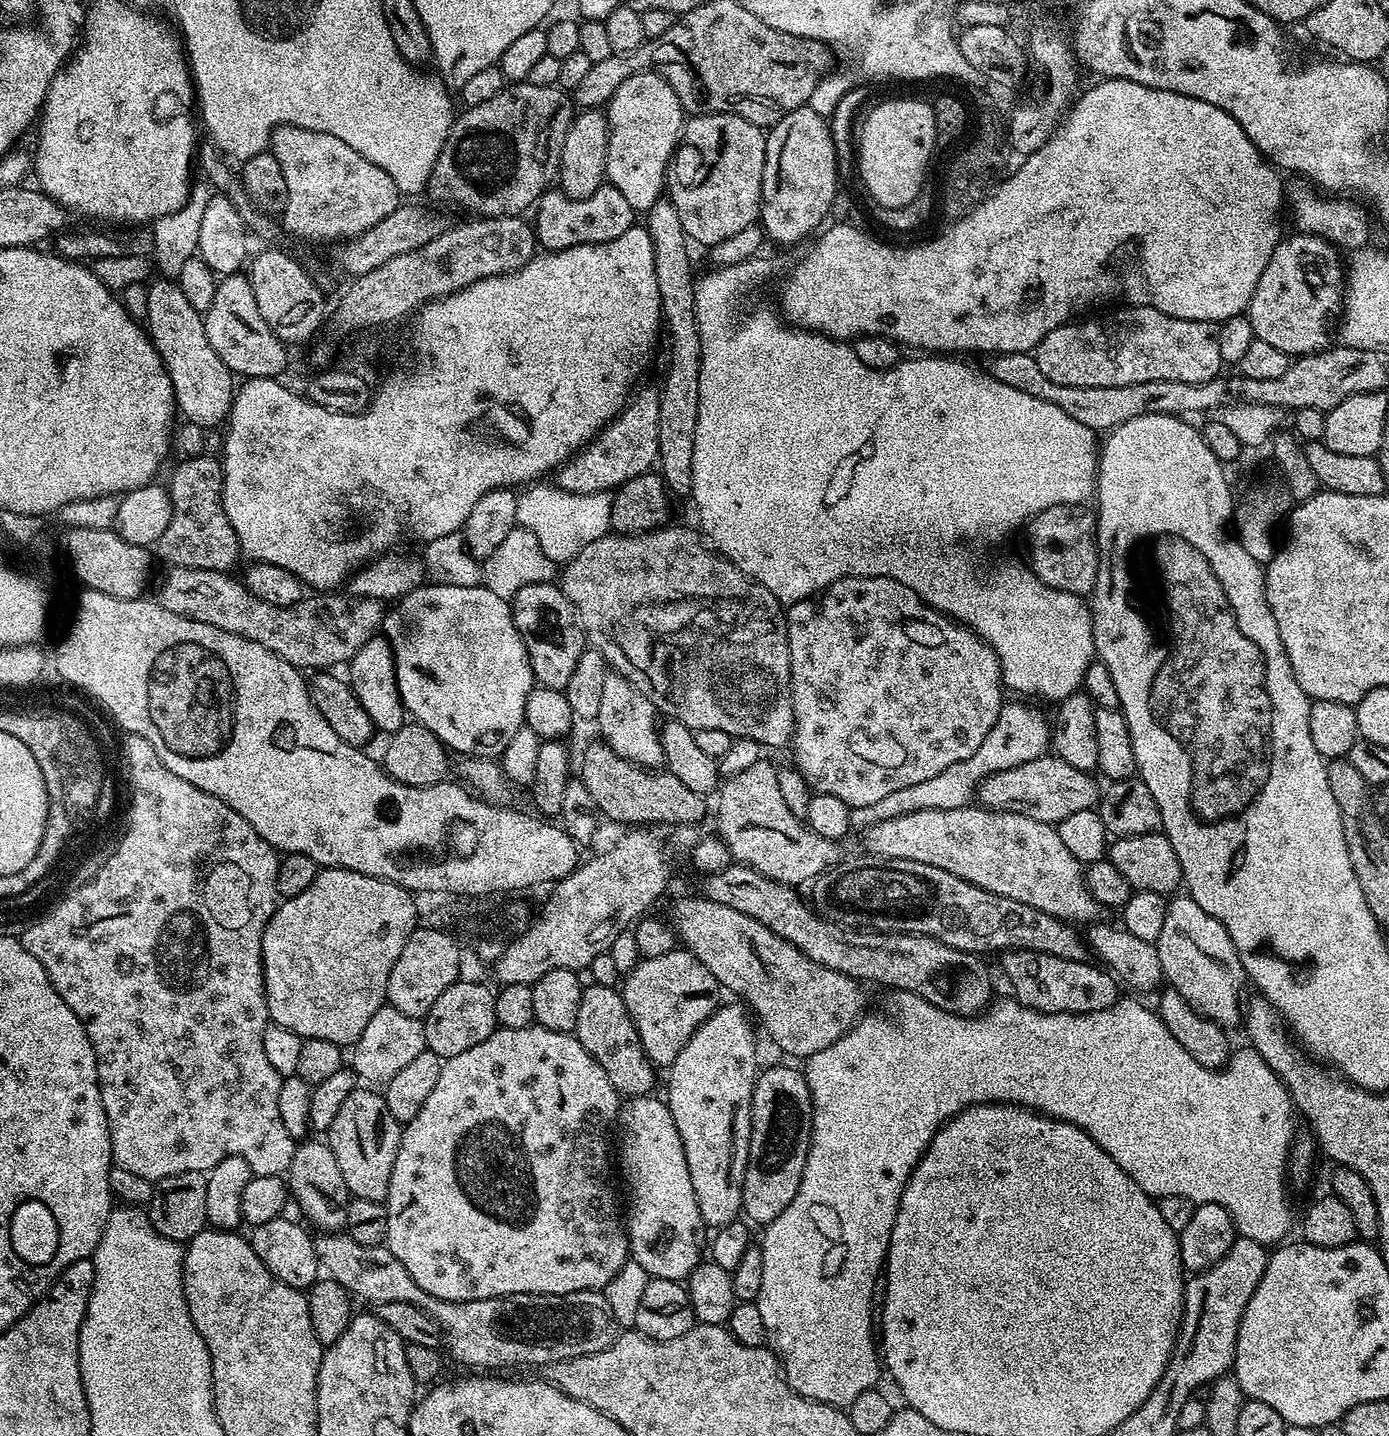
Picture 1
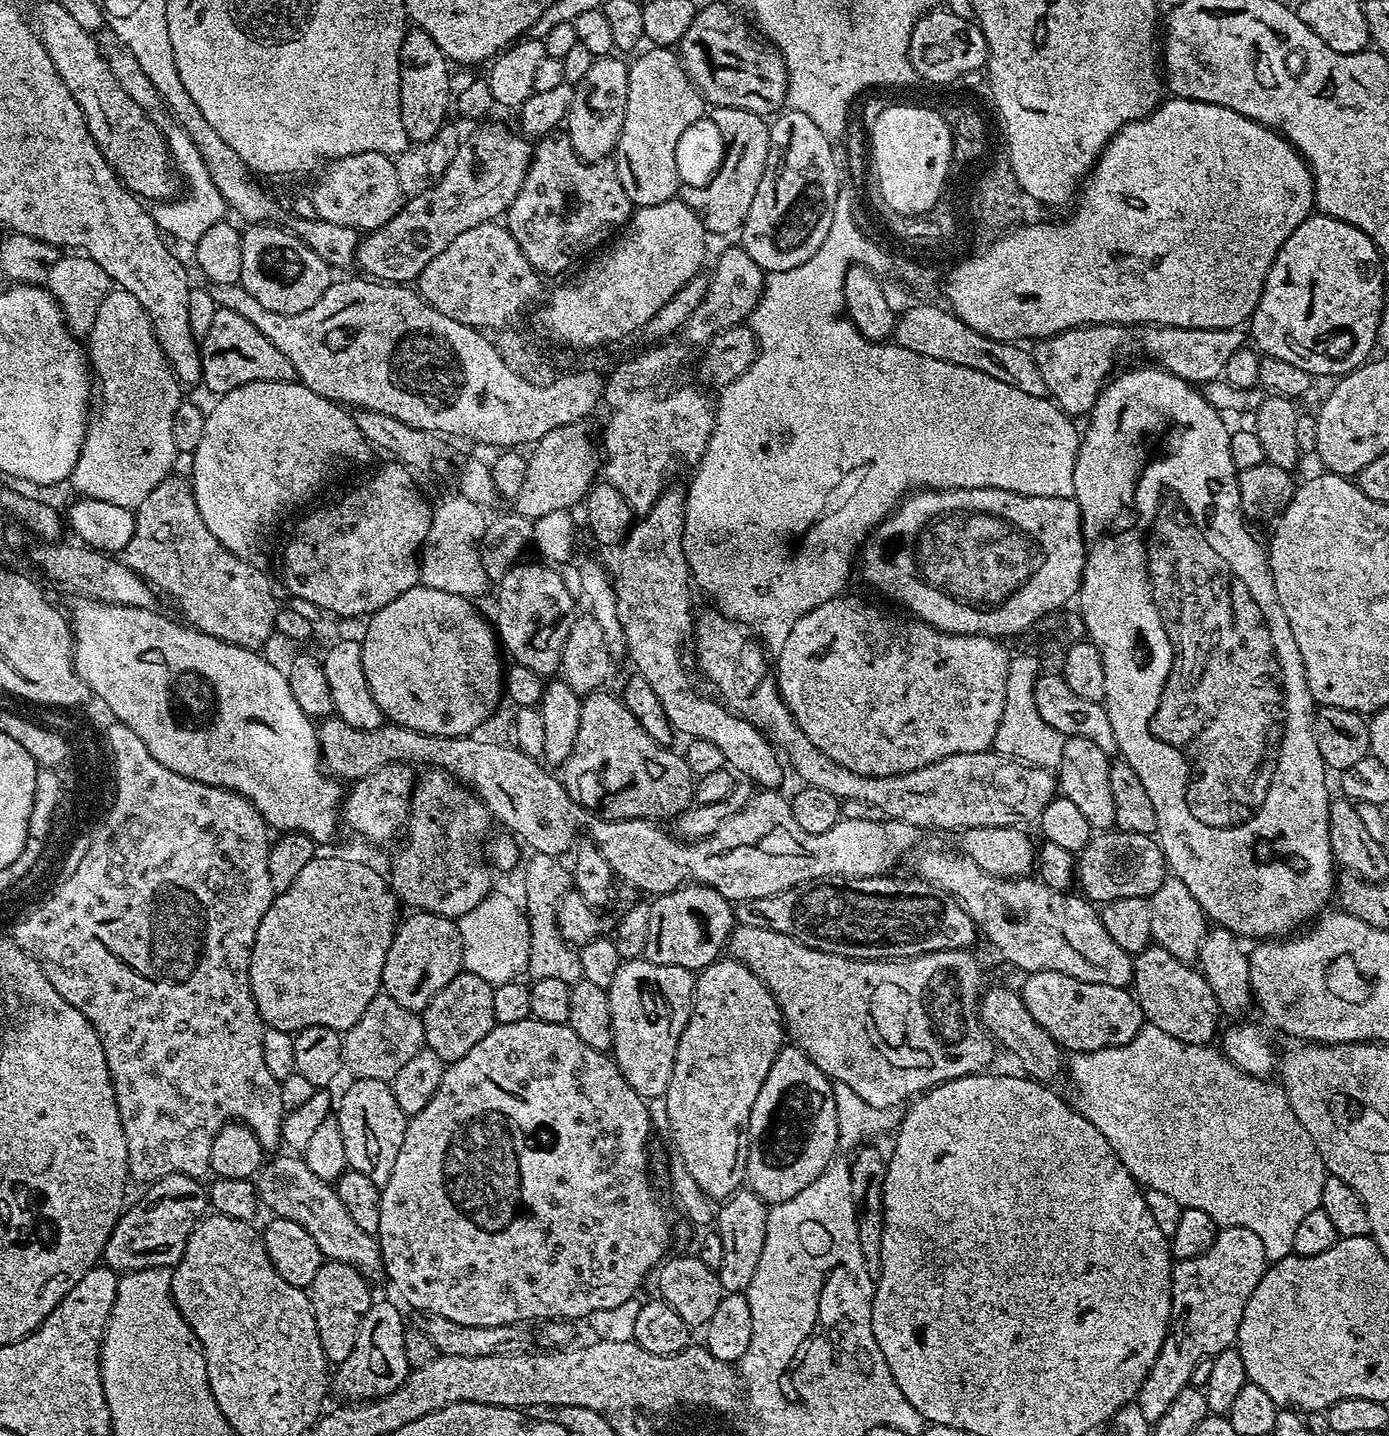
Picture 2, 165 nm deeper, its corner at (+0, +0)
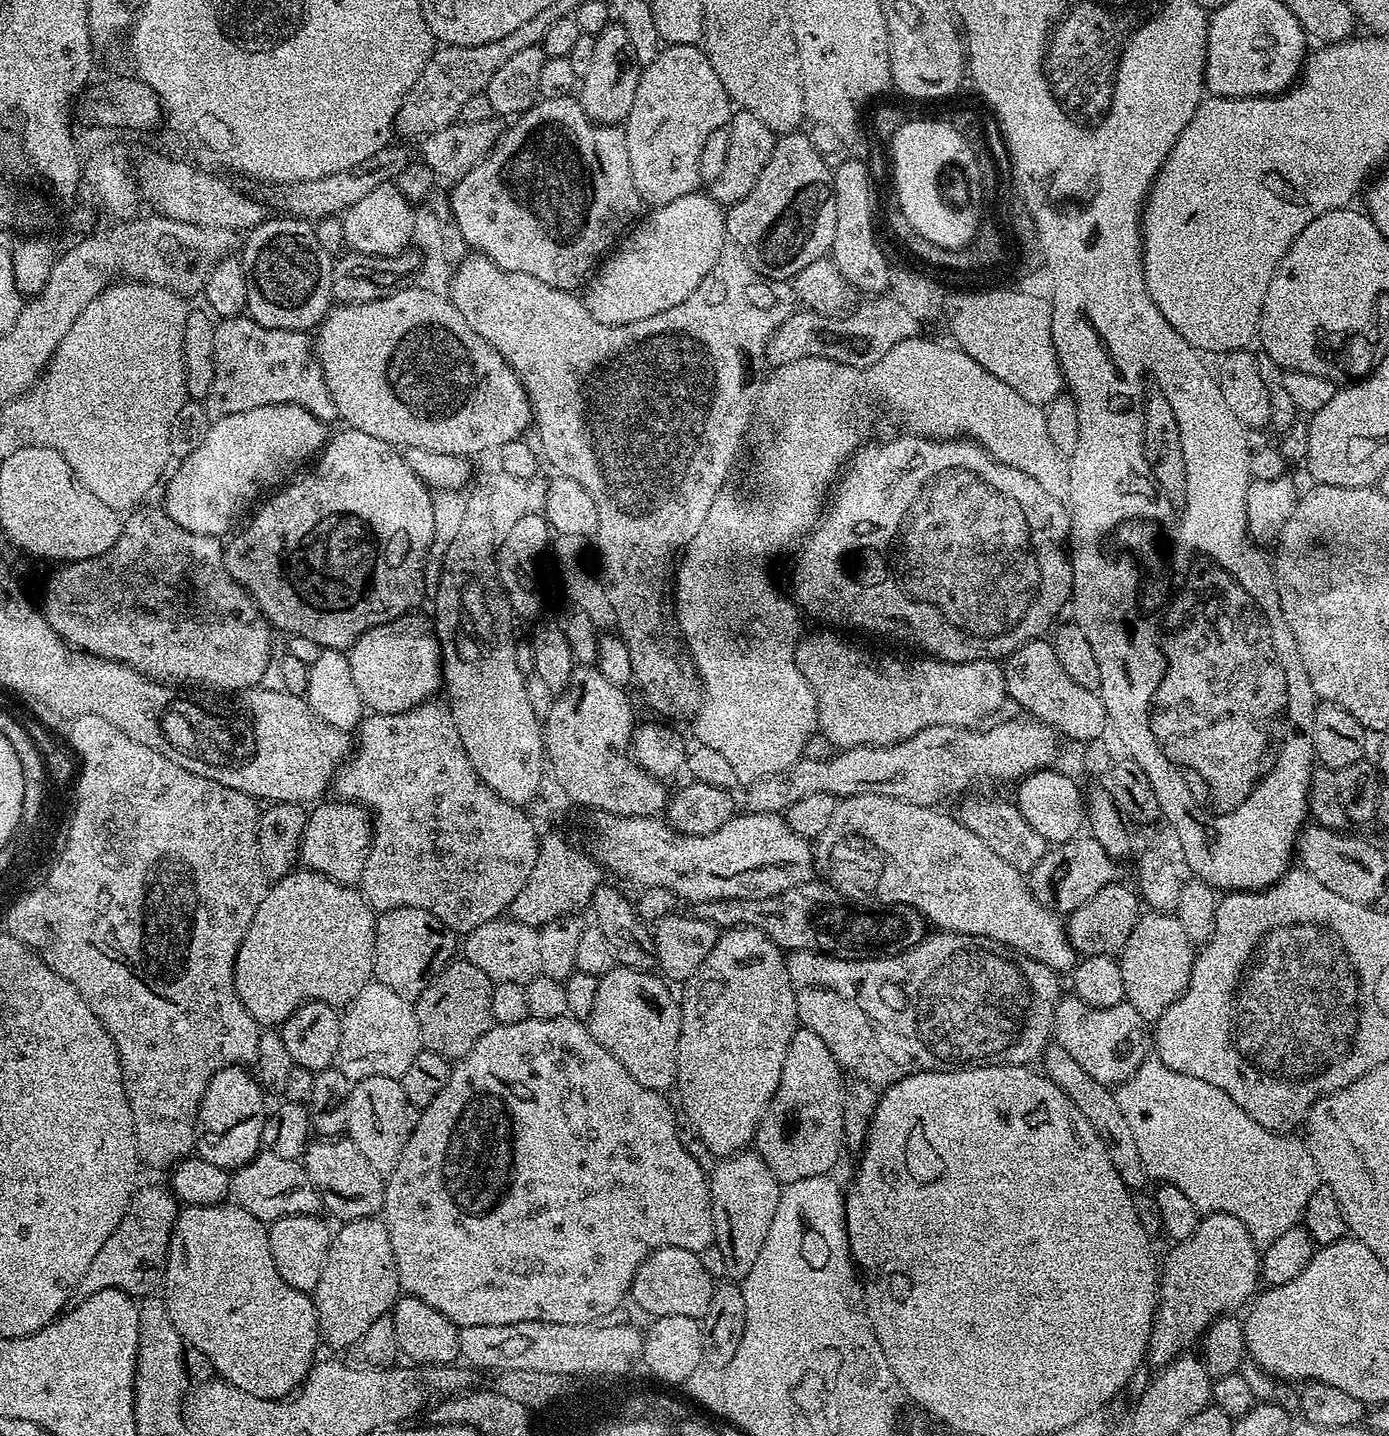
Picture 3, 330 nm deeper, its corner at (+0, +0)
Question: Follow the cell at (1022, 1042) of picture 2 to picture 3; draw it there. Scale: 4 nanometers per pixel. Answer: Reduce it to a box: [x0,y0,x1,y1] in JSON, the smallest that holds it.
[1043,1043,1150,1190]

